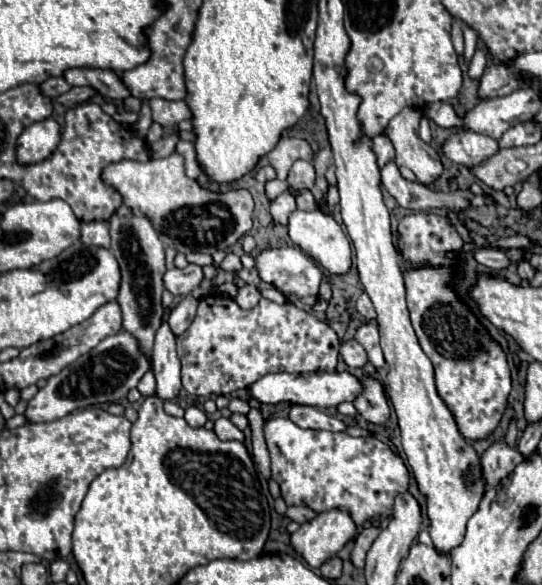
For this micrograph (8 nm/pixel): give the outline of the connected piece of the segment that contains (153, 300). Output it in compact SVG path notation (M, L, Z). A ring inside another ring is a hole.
M114 214L108 222L112 236L110 252L116 256L122 270L122 284L118 294L118 304L122 308L122 328L138 340L140 352L150 360L156 330L164 322L164 308L162 308L162 292L164 292L162 276L166 272L164 244L146 216L120 218L118 214Z

